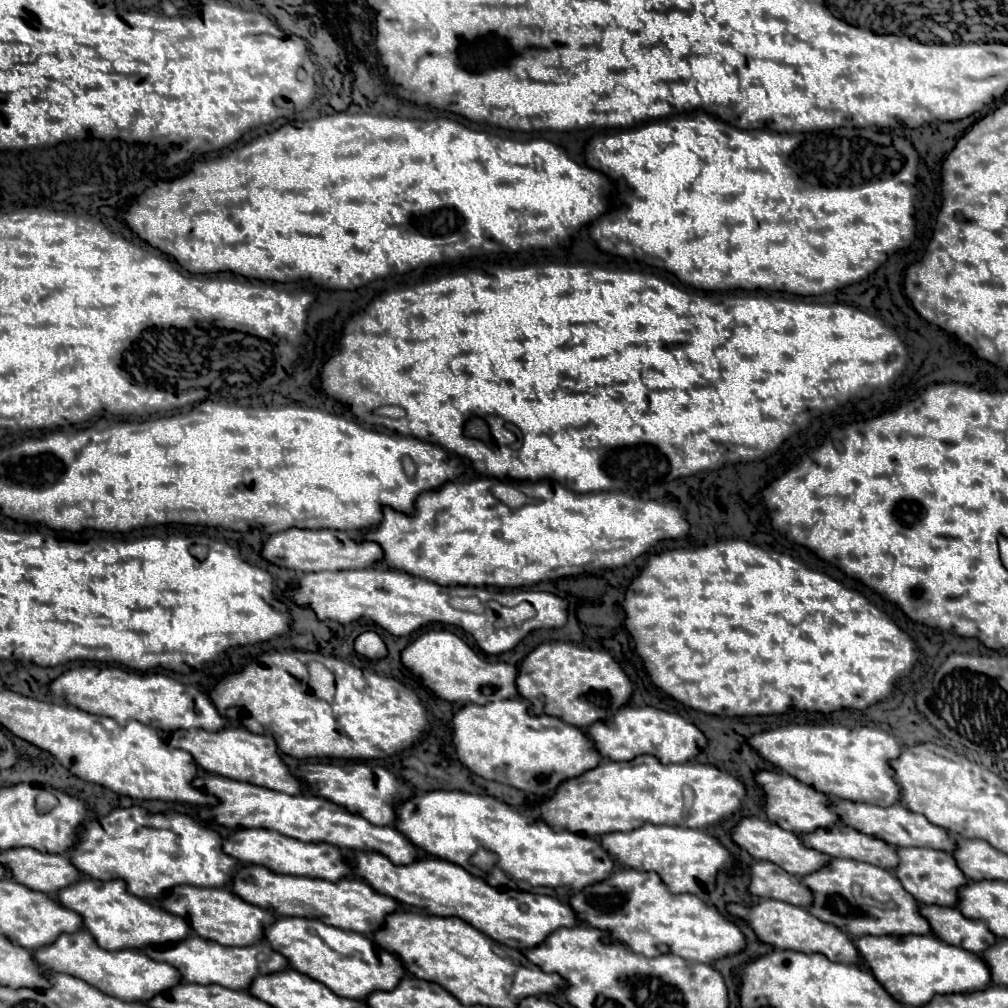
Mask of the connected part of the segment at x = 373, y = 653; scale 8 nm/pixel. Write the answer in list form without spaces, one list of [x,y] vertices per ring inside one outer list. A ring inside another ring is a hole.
[[[369,630],[369,632],[363,632],[355,638],[355,652],[365,656],[365,658],[379,660],[379,658],[387,656],[387,646],[377,632]]]

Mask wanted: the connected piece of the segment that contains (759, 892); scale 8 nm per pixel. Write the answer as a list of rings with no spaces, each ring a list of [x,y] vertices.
[[[755,862],[749,866],[747,890],[759,898],[773,898],[795,906],[809,906],[811,892],[797,876],[787,874],[771,862]]]

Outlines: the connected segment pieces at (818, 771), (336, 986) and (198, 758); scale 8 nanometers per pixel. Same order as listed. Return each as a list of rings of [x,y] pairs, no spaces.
[[[787,724],[775,728],[775,730],[765,730],[759,734],[753,734],[749,738],[749,746],[767,762],[773,766],[781,768],[783,772],[795,776],[803,784],[827,794],[835,796],[841,800],[851,800],[851,802],[867,802],[867,804],[877,804],[877,806],[891,806],[899,800],[899,786],[893,780],[893,770],[889,768],[887,760],[899,756],[899,744],[897,740],[877,728],[859,728],[859,730],[849,730],[840,724]]]
[[[277,918],[265,930],[267,944],[287,958],[289,966],[303,976],[325,984],[333,994],[345,998],[367,998],[373,990],[393,990],[405,970],[399,960],[381,950],[369,936],[327,926],[321,920]]]
[[[225,726],[217,732],[207,732],[207,730],[161,732],[161,740],[165,738],[167,738],[167,746],[189,752],[193,756],[193,762],[205,772],[247,782],[247,784],[255,784],[267,790],[285,792],[285,794],[299,794],[301,790],[305,790],[305,784],[299,782],[289,772],[289,768],[281,762],[277,754],[277,744],[275,740],[271,740],[271,736],[259,736],[239,726]]]

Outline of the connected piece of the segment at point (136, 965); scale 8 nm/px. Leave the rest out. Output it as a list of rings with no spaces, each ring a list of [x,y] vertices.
[[[77,930],[73,934],[61,934],[53,944],[43,946],[33,952],[33,958],[37,964],[45,966],[53,972],[63,972],[73,978],[79,978],[101,992],[107,992],[109,996],[119,996],[119,1000],[139,1000],[147,1002],[157,994],[167,992],[171,986],[175,986],[181,976],[179,972],[163,962],[155,962],[147,958],[143,952],[135,950],[117,950],[109,952],[95,944],[91,934],[87,930]]]

